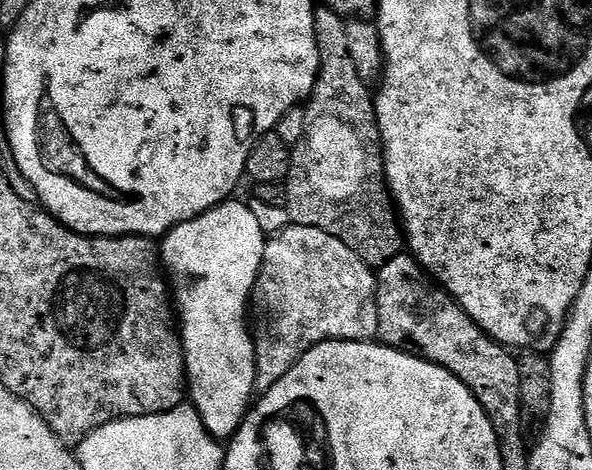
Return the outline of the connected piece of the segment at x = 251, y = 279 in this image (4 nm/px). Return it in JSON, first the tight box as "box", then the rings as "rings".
{"box":[160,200,267,440],"rings":[[[227,200],[184,224],[173,226],[160,242],[160,266],[168,279],[176,318],[180,323],[188,398],[200,420],[204,420],[204,428],[208,428],[208,432],[219,440],[233,439],[251,409],[256,394],[256,356],[248,307],[260,272],[267,237],[260,230],[259,221],[247,203]]]}

